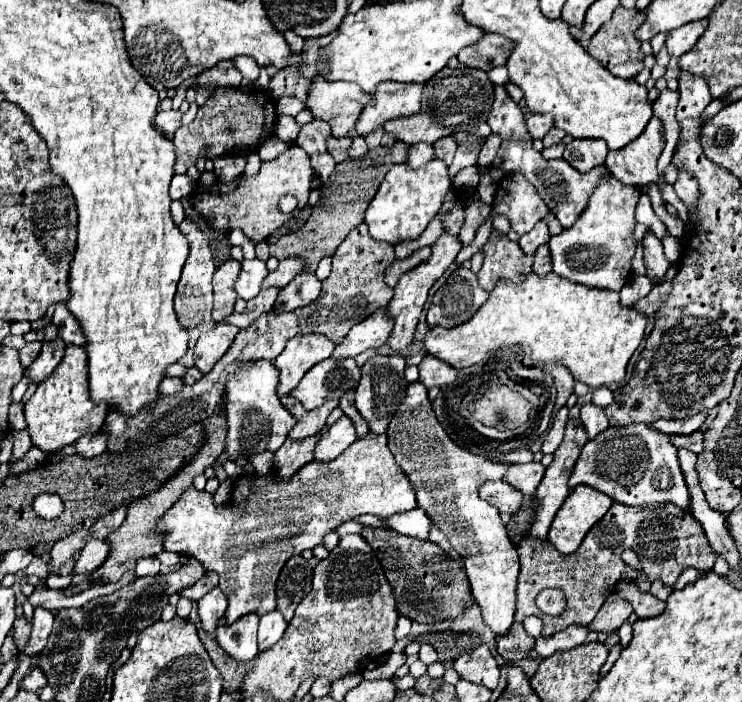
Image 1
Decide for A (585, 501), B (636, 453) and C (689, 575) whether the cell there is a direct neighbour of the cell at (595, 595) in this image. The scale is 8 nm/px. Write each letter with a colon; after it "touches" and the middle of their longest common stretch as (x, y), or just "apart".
A: touches (582, 539)
B: touches (651, 503)
C: touches (683, 570)

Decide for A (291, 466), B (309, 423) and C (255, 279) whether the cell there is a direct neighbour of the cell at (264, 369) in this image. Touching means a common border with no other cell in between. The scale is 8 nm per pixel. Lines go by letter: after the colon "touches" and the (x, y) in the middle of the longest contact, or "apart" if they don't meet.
A: touches (281, 446)
B: touches (291, 413)
C: apart

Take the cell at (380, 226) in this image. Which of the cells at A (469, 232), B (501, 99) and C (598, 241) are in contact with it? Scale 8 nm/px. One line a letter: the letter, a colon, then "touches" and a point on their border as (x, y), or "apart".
A: apart
B: apart
C: apart

